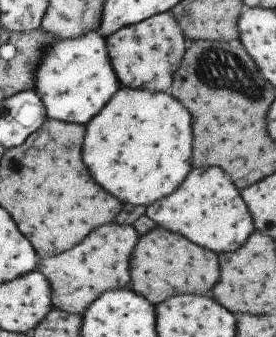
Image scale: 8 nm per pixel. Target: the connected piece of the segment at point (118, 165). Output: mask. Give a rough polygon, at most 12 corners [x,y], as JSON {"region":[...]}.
{"region":[[121,87],[85,126],[82,163],[146,208],[191,171],[188,111]]}

